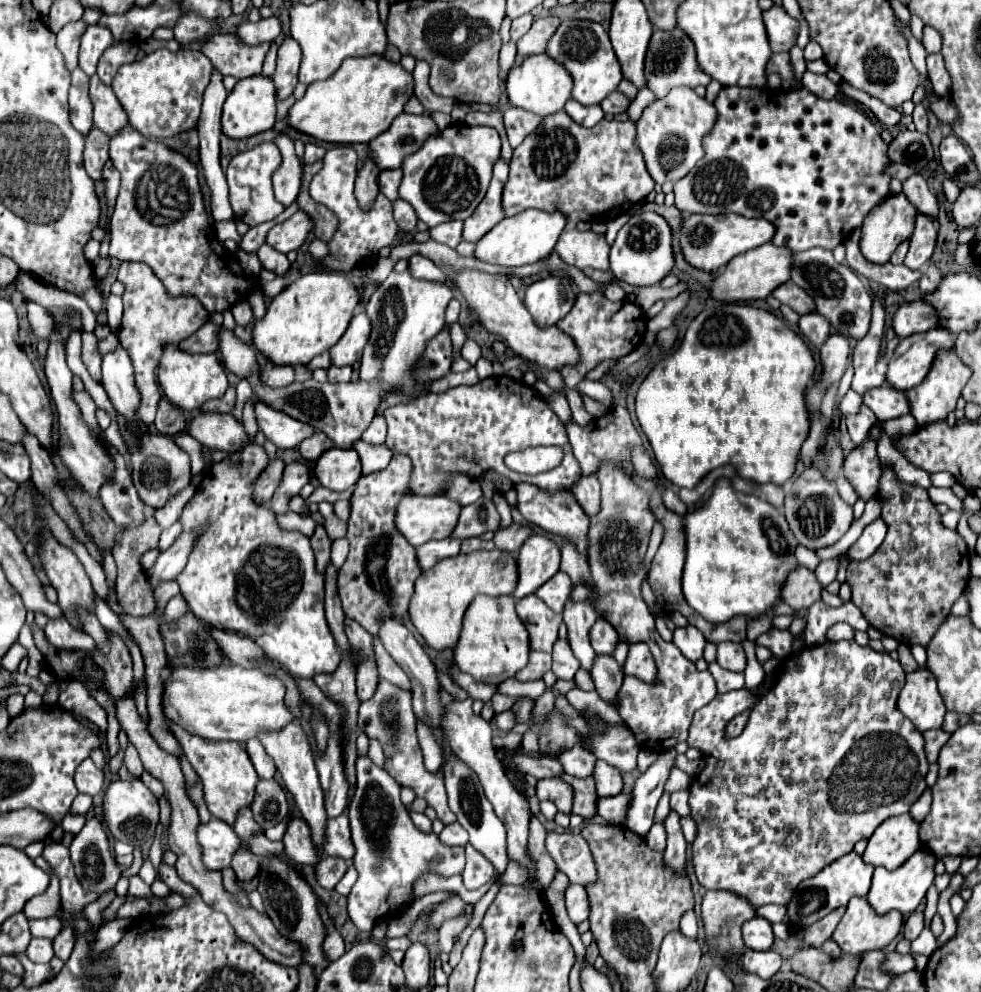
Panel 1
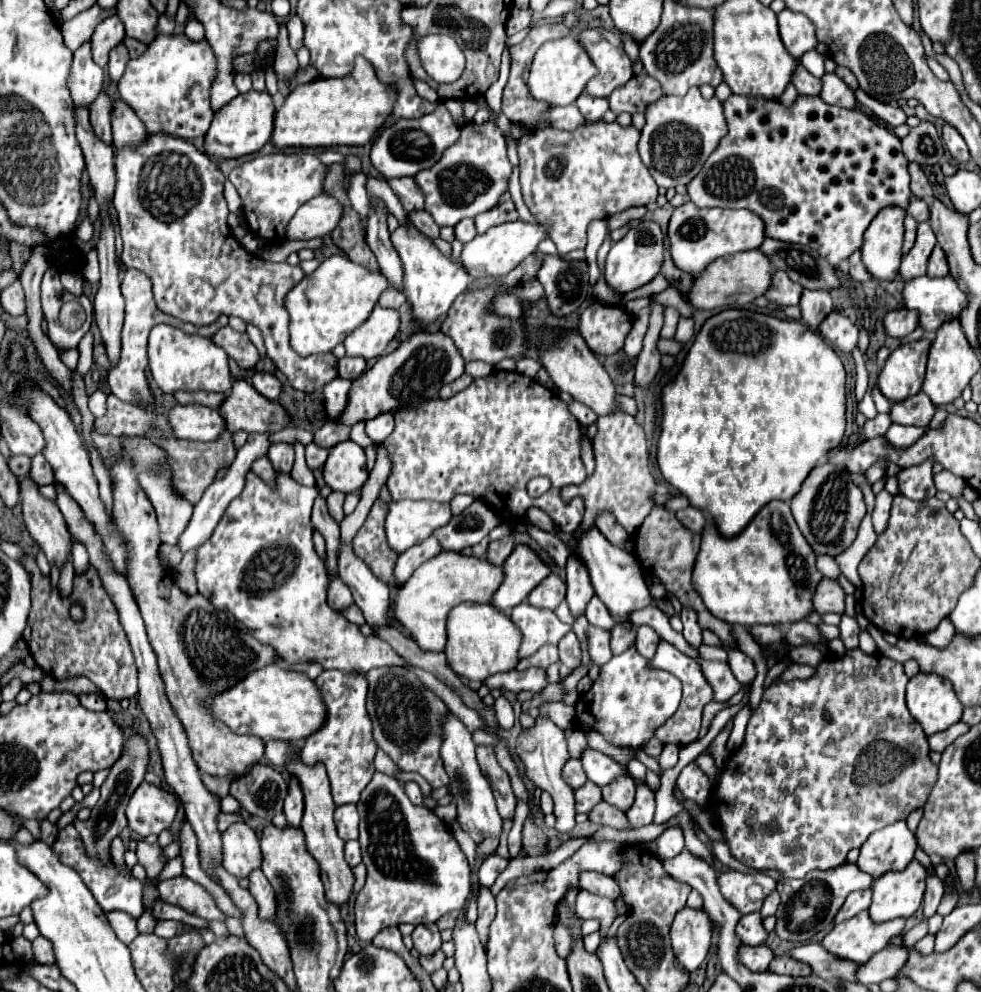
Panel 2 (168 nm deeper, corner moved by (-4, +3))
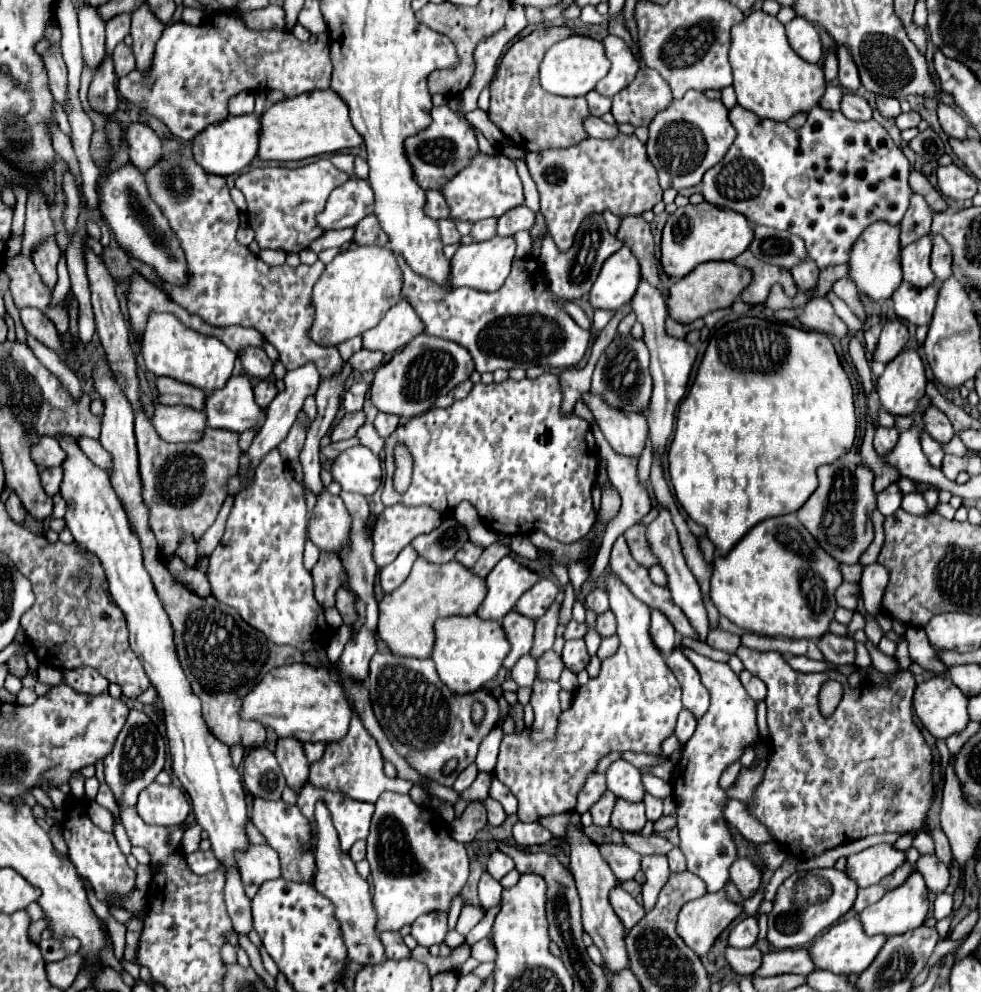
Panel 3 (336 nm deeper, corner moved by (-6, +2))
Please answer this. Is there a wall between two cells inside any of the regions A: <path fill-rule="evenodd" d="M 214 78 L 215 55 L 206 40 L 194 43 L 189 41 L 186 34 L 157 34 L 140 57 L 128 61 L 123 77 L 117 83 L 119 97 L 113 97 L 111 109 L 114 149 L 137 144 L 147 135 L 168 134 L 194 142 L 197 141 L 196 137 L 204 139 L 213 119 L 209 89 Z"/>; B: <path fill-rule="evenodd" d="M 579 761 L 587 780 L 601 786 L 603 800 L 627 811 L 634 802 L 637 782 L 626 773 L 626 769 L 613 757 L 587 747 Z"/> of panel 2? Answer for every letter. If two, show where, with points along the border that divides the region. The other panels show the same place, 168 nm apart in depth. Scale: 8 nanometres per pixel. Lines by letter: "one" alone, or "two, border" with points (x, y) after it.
A: two, border (118, 97), (132, 109), (148, 134)
B: two, border (627, 774), (615, 776), (601, 786)

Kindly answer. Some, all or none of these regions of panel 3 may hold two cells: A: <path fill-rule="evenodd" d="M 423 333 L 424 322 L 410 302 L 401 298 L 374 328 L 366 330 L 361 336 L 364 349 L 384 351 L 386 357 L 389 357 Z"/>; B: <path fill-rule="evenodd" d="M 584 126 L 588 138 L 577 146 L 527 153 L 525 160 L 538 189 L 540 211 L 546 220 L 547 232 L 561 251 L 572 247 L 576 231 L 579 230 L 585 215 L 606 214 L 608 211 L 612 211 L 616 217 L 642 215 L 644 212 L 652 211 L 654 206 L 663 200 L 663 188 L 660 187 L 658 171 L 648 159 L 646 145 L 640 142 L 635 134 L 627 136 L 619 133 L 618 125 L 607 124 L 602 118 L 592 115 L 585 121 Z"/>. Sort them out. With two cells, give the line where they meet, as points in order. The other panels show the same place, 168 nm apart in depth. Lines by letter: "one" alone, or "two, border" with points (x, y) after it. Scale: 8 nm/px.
A: one
B: two, border (618, 132), (610, 139), (588, 137)

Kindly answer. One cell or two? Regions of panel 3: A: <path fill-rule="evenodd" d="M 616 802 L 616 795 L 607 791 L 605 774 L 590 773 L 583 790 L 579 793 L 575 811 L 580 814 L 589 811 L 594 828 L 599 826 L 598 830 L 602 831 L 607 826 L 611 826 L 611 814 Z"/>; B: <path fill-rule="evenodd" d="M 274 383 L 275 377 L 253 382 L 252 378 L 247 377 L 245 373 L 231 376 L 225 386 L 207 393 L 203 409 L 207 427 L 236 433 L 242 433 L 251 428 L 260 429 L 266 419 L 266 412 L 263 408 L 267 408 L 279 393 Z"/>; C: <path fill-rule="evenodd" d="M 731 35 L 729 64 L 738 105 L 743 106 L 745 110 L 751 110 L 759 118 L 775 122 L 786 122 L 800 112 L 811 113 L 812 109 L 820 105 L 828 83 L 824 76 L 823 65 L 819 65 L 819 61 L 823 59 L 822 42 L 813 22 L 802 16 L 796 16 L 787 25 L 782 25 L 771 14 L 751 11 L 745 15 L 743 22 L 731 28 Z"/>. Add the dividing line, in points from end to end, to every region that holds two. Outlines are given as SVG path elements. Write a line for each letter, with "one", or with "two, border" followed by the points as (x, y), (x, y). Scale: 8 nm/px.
A: two, border (606, 790), (598, 801), (590, 810)
B: two, border (254, 382), (252, 385), (253, 398), (255, 403), (262, 408)
C: two, border (785, 25), (784, 31), (789, 45), (806, 61), (818, 63)

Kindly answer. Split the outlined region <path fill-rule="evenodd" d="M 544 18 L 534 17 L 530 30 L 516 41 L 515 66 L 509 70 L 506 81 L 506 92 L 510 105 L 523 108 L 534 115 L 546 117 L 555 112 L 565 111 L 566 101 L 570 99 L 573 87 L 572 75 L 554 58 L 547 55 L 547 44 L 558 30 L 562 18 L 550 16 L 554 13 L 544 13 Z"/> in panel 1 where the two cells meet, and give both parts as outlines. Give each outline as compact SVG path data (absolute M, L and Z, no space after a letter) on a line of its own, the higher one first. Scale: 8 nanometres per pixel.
M544 13L544 18L534 17L530 30L516 41L515 65L522 65L523 60L534 54L543 54L547 50L547 44L558 30L562 18L550 16L554 13Z
M546 53L534 54L523 60L522 65L515 65L509 71L505 90L511 106L523 108L542 117L565 111L566 101L572 93L573 79L563 64Z

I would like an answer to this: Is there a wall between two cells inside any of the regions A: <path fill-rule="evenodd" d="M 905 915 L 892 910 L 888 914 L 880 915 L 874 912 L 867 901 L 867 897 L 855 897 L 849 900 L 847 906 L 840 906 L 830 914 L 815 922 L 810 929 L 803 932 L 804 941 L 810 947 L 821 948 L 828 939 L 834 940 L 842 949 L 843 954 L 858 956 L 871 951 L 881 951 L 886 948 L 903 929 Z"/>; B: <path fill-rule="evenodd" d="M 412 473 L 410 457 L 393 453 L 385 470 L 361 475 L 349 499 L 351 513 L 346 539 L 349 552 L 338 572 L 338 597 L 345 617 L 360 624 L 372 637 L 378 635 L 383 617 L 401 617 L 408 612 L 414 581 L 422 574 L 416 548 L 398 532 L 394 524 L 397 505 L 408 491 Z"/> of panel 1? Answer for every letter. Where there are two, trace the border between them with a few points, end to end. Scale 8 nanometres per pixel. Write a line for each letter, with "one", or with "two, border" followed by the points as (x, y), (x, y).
A: two, border (847, 906), (838, 922), (831, 937)
B: one

